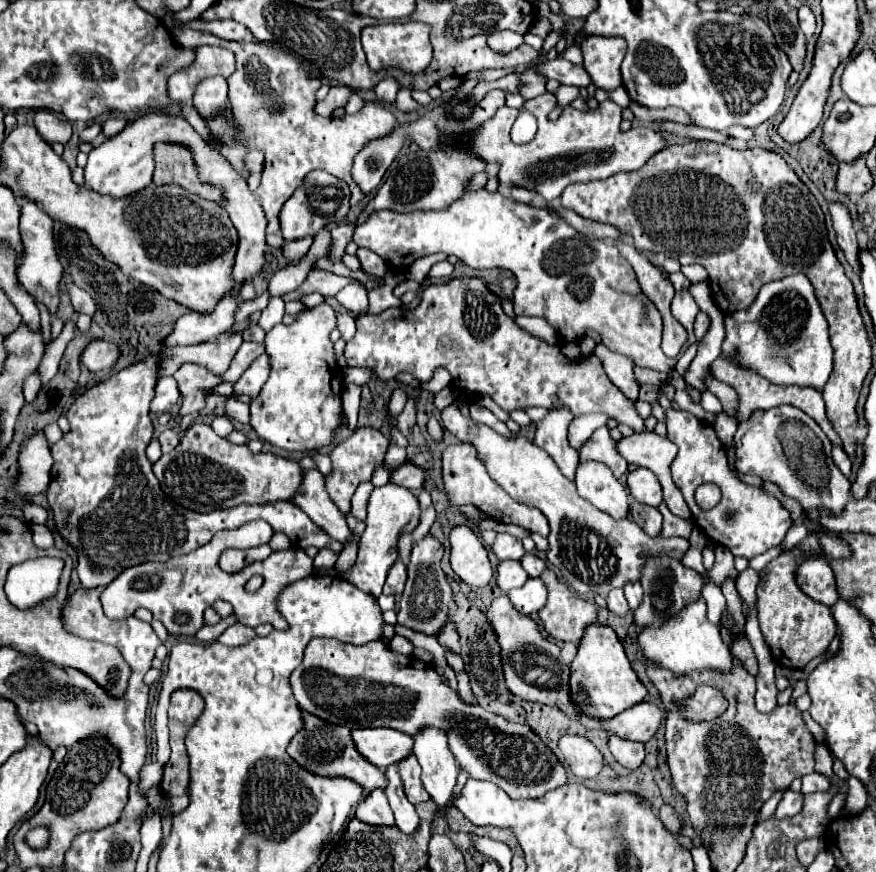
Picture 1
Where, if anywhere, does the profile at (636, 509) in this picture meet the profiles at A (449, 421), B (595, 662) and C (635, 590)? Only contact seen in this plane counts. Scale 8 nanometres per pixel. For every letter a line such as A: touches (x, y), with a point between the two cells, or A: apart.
A: touches (643, 529)
B: apart
C: apart

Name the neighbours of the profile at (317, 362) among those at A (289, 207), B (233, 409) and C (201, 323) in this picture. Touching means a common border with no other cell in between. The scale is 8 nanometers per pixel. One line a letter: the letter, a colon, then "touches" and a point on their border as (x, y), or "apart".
A: apart
B: touches (249, 416)
C: apart

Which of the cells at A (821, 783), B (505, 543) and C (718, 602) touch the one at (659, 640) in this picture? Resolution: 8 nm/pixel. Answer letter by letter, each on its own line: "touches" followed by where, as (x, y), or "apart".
A: apart
B: apart
C: touches (705, 613)

